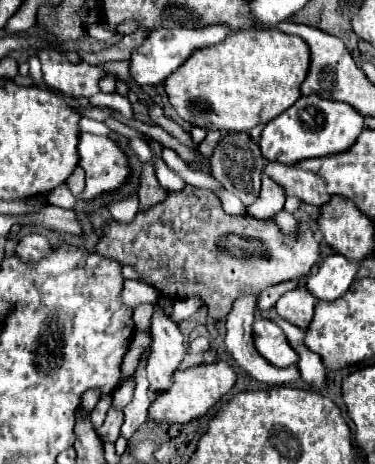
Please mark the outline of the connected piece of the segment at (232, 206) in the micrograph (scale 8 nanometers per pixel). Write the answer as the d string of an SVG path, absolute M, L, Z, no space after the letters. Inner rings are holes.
M222 191L222 193L218 193L218 197L220 197L220 201L222 201L222 207L224 207L230 215L244 215L244 213L246 213L244 203L242 203L238 197L234 197L232 193Z

